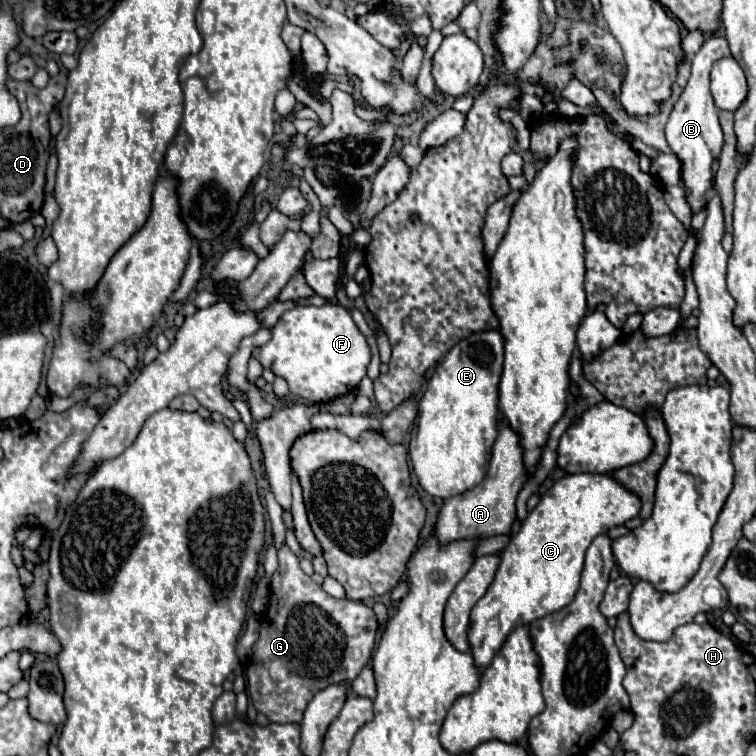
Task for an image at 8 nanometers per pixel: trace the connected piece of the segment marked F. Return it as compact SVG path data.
M325 302L323 306L295 306L287 310L273 326L271 340L255 348L253 356L287 380L295 398L313 404L329 402L355 390L371 362L371 348L349 310L341 304Z

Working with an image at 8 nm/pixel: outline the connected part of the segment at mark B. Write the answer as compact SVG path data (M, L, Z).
M717 34L709 36L703 42L701 50L693 56L689 82L687 82L683 94L679 96L677 104L673 106L673 112L671 112L667 128L665 128L665 136L667 136L671 150L683 162L681 178L683 178L683 186L687 190L687 198L689 198L693 212L699 212L703 208L703 204L707 202L705 194L713 184L713 176L717 172L717 158L719 158L721 146L723 146L723 132L721 132L721 126L717 120L717 110L713 104L713 96L709 96L711 66L715 64L715 60L719 60L723 56L731 56L731 52L727 48L727 40Z

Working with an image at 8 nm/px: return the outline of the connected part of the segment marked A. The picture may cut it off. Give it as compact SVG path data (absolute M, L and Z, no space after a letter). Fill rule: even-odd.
M501 418L501 428L499 428L499 436L495 440L493 452L491 452L487 476L475 488L445 500L445 504L439 512L437 524L435 524L439 542L445 544L445 542L451 542L457 538L489 538L493 534L511 532L511 524L515 520L517 494L531 478L533 478L533 474L527 470L525 460L523 460L521 436L507 424L505 418Z

